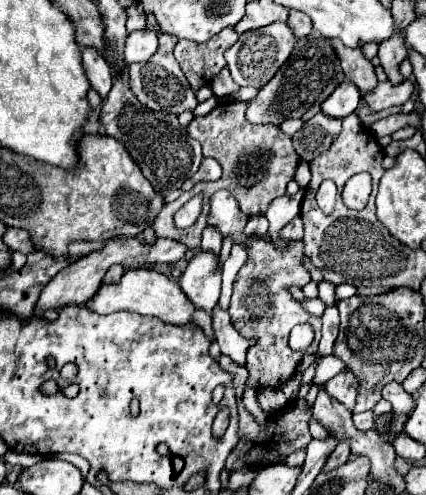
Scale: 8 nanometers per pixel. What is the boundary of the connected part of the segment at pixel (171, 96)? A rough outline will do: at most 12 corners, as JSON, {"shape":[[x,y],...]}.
{"shape":[[158,32],[158,52],[128,66],[138,102],[178,116],[198,106],[172,54],[178,38]]}

